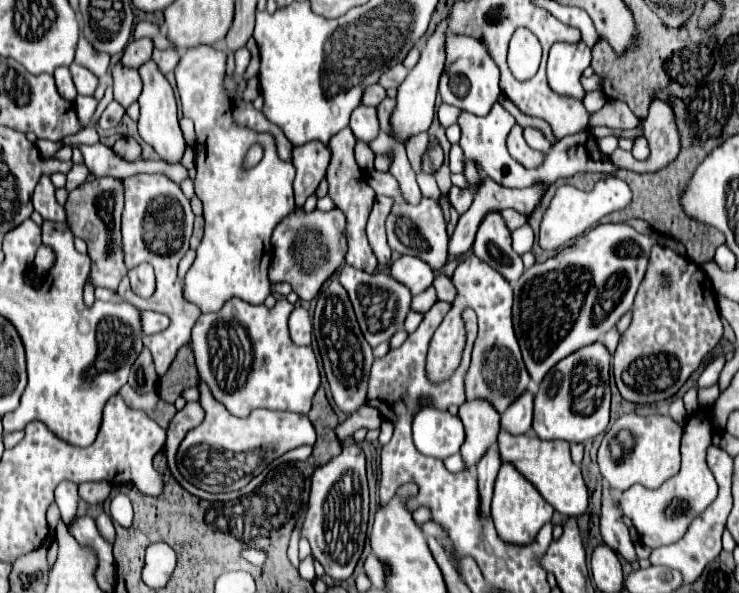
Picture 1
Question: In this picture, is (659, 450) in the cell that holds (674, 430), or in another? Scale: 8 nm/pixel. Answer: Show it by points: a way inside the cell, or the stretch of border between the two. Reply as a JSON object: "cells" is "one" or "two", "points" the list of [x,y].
{"cells":"one","points":[[664,442]]}

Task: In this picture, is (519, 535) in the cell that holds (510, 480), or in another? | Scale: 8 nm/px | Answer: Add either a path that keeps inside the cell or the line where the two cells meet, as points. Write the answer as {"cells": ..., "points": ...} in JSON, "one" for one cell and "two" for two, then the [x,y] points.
{"cells":"one","points":[[516,508]]}

